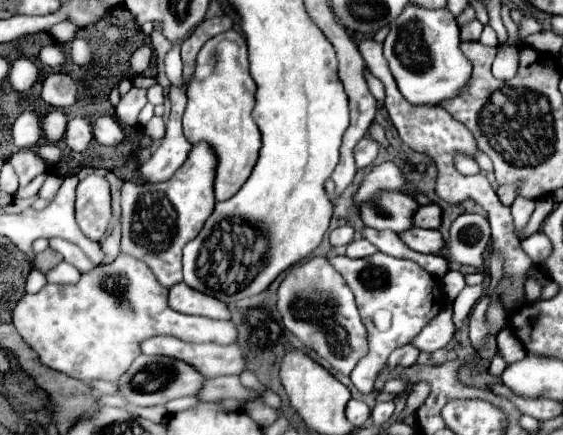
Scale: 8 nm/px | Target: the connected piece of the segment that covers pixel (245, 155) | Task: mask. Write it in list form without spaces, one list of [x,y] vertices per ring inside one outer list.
[[[229,29],[209,39],[197,55],[197,67],[187,83],[187,109],[183,115],[183,133],[189,143],[207,141],[219,159],[215,177],[215,199],[231,199],[251,175],[259,157],[261,135],[251,117],[255,105],[255,81],[249,75],[245,37]]]

